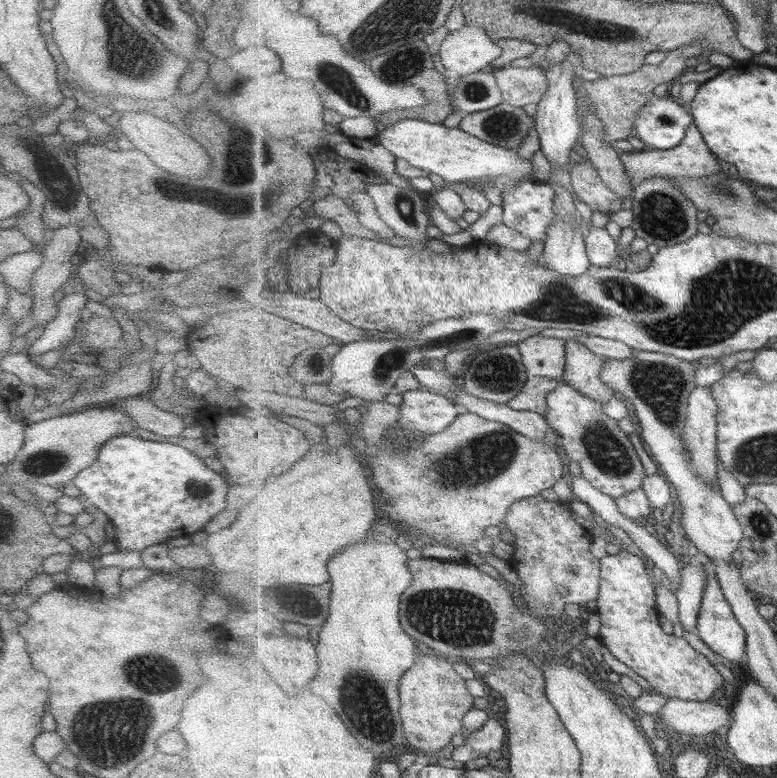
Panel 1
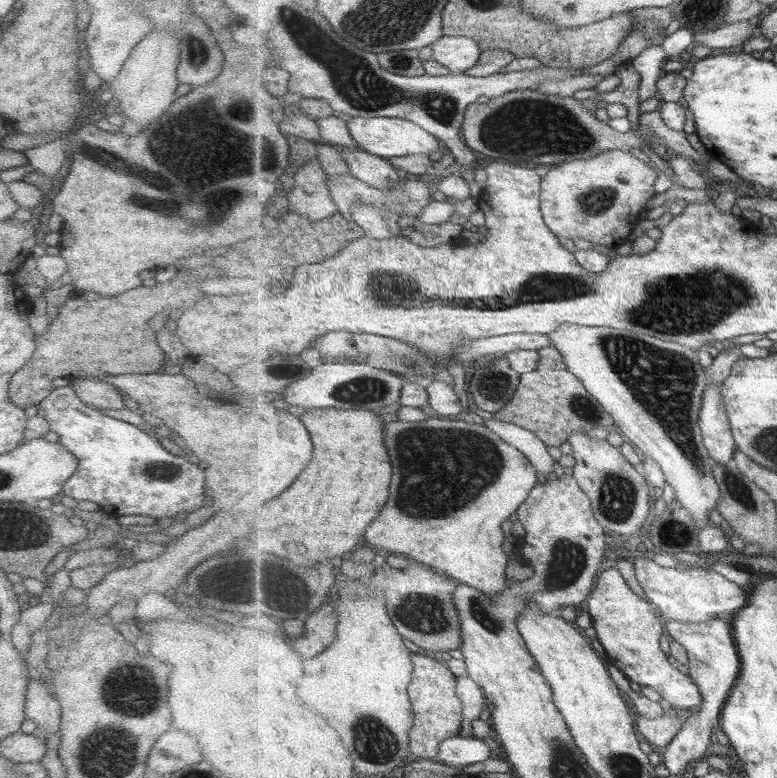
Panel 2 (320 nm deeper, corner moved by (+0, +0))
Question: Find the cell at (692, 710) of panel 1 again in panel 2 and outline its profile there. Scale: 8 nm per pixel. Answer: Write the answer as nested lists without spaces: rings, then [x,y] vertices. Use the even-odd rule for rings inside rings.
[[[667,713],[657,720],[638,716],[637,730],[641,732],[643,739],[648,741],[653,749],[660,752],[679,734],[685,724],[677,718],[677,713]]]

